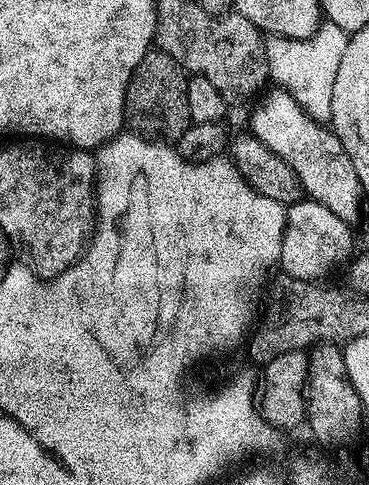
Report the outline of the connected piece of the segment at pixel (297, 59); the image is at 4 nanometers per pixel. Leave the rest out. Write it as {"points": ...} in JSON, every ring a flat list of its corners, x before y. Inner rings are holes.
{"points":[[324,20,320,27,308,38,277,38,269,37,265,41,266,56,268,57,268,72,271,81,279,89,288,90,290,96,298,100,304,111,317,120,331,119,330,99,328,99,328,74,338,74,336,50,346,52,346,44,350,35,338,24],[296,86,316,86,316,94,303,94]]}

